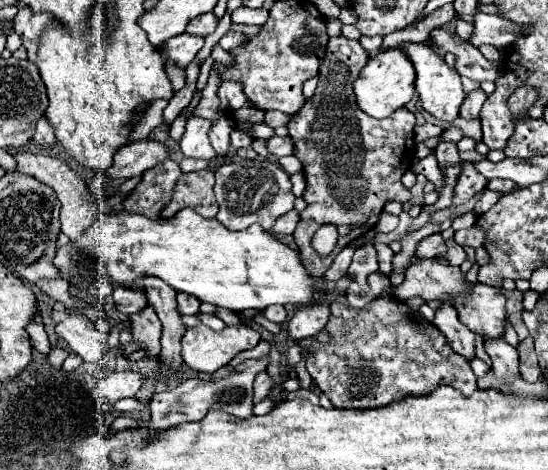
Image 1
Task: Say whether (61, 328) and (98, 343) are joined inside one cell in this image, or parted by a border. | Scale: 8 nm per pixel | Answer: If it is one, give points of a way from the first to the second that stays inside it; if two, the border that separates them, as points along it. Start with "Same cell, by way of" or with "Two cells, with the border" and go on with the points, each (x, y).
Same cell, by way of (86, 341)

